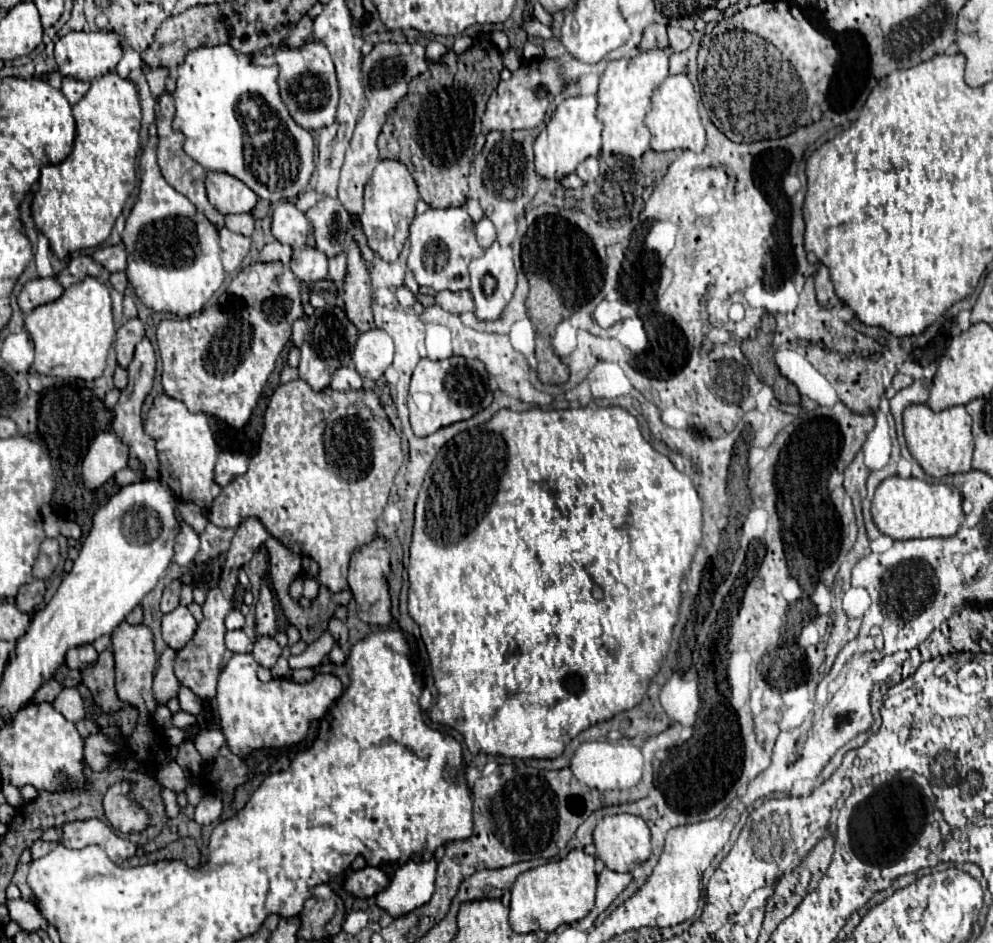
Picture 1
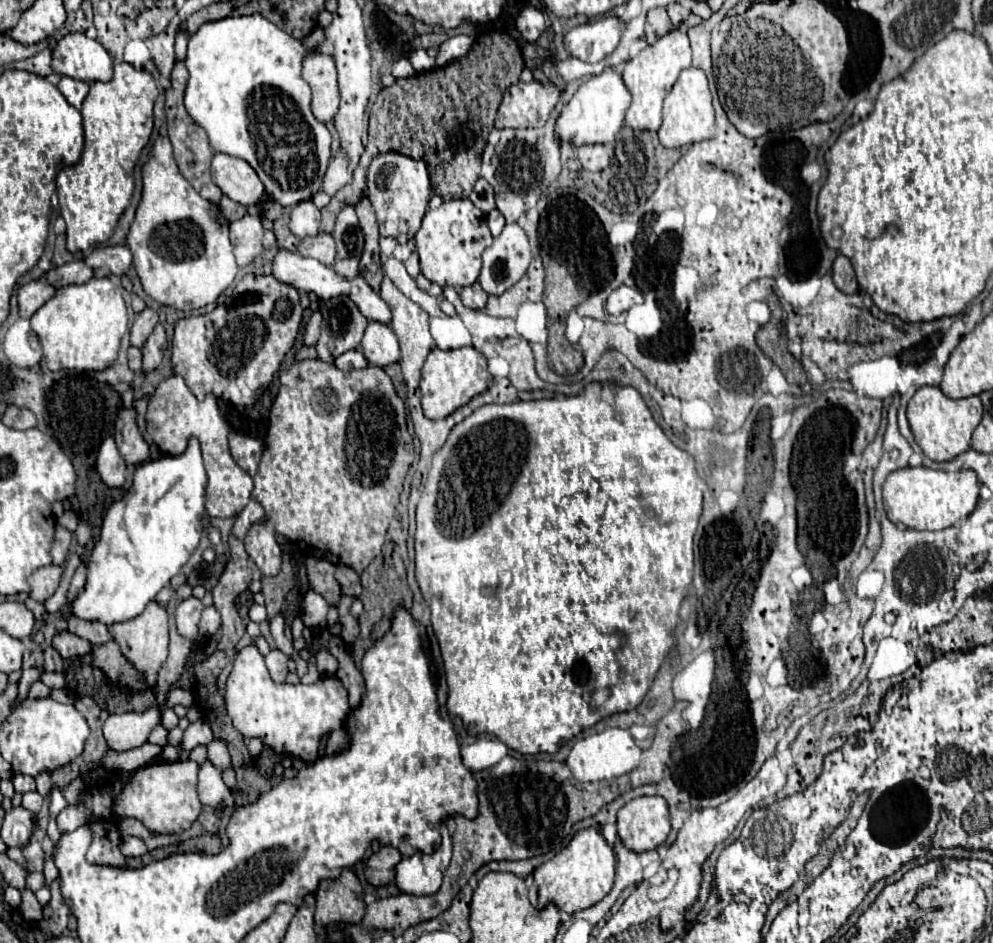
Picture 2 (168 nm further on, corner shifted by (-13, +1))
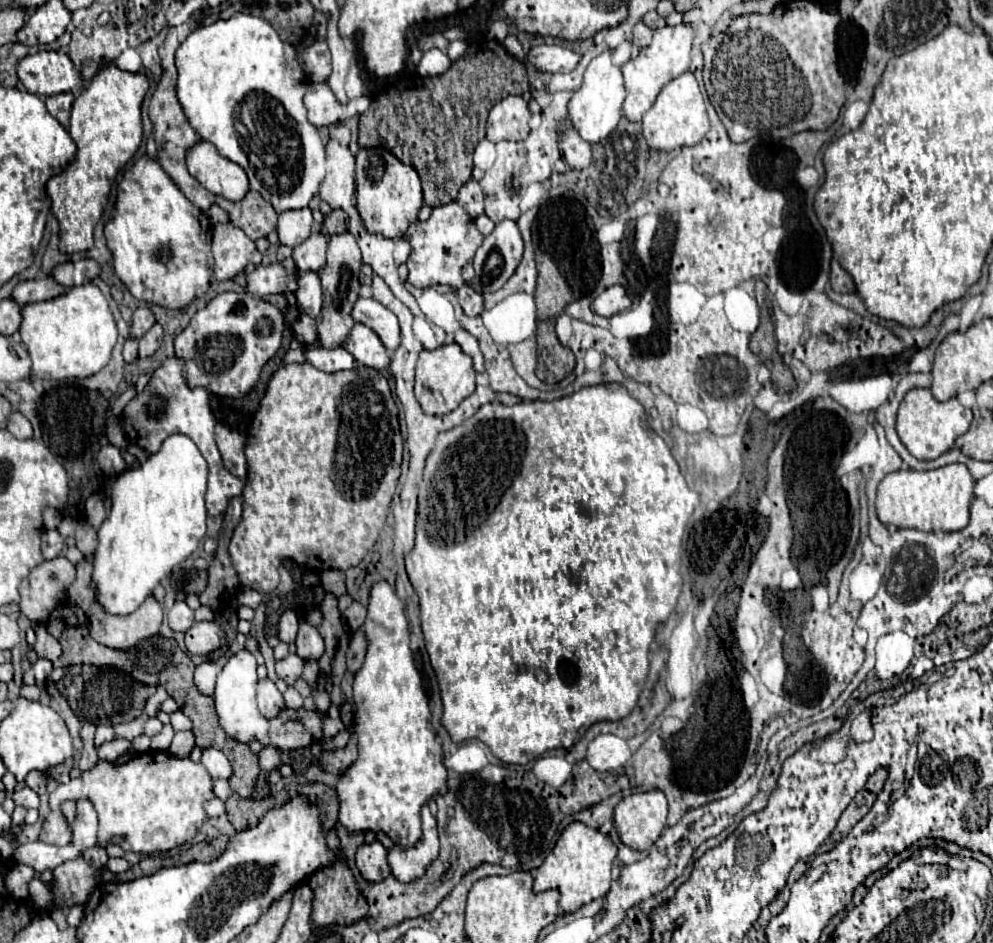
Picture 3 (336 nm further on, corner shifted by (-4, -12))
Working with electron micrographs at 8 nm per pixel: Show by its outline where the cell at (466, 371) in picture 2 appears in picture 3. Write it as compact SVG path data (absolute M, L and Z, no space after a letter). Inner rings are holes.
M446 344L436 350L422 350L416 364L416 384L414 394L424 414L442 416L452 412L464 398L468 398L474 390L476 372L472 368L472 358L460 350L458 344Z

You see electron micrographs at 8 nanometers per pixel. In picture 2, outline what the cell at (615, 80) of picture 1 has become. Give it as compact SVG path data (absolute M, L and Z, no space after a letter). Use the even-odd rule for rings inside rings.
M675 27L657 39L657 43L647 45L639 55L629 59L623 69L623 81L633 95L633 103L625 115L625 125L631 129L647 129L657 131L661 125L661 105L671 87L675 85L679 73L691 67L691 47L687 39L687 31Z

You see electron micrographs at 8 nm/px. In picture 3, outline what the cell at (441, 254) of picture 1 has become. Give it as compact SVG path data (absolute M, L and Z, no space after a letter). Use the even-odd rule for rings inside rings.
M450 202L446 206L438 206L432 210L432 216L426 222L416 222L410 228L410 246L412 252L408 256L408 282L416 288L428 288L434 284L446 284L452 288L460 288L474 278L472 260L476 250L482 244L482 234L478 232L474 218L470 218L458 202Z

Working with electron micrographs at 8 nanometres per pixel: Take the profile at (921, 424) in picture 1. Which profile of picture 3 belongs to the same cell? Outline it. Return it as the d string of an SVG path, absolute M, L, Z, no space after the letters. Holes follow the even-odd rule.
M914 388L906 394L906 398L900 404L896 418L896 432L902 444L916 460L936 460L938 456L954 448L956 438L966 434L970 424L972 424L972 410L964 408L956 398L948 402L938 402L930 390Z

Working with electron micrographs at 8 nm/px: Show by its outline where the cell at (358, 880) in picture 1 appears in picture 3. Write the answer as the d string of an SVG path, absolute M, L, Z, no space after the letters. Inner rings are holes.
M380 842L360 846L356 852L356 866L362 878L368 882L382 882L390 876L388 852Z

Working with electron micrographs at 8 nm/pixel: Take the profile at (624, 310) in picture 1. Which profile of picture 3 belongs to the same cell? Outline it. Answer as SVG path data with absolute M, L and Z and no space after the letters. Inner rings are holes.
M610 286L606 292L602 292L602 294L594 300L592 310L594 310L598 316L610 318L610 316L614 316L614 314L630 308L631 305L632 299L622 286Z

